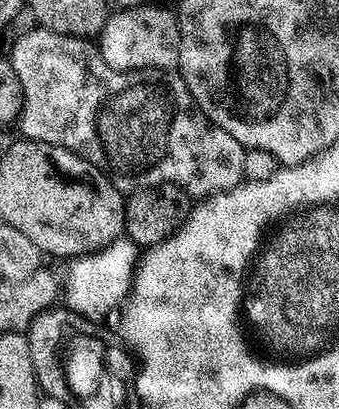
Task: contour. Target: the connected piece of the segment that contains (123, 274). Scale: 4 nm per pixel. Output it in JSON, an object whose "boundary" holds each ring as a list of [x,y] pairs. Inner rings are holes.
{"boundary":[[[124,235],[115,238],[98,253],[86,253],[84,257],[72,258],[66,264],[69,266],[65,269],[65,279],[63,275],[64,304],[89,321],[100,323],[128,294],[138,259],[139,246]]]}

